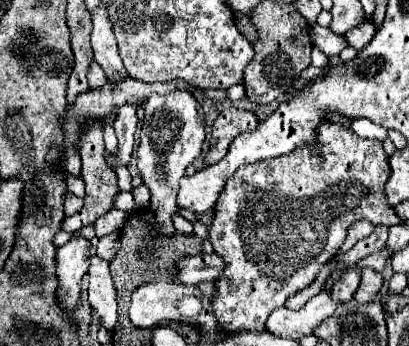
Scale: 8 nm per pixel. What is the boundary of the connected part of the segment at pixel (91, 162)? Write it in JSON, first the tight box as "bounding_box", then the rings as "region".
{"bounding_box":[62,119,120,233],"region":[[[90,119],[90,121],[84,123],[84,127],[80,131],[80,139],[78,139],[80,145],[78,147],[80,147],[80,157],[82,157],[82,179],[86,183],[86,195],[84,195],[84,207],[76,215],[64,219],[64,225],[62,225],[64,231],[72,231],[74,233],[82,225],[94,225],[94,221],[98,217],[102,217],[110,209],[114,209],[114,199],[120,193],[118,183],[116,183],[116,173],[114,173],[114,169],[106,161],[102,129],[104,129],[104,123],[100,119]]]}

